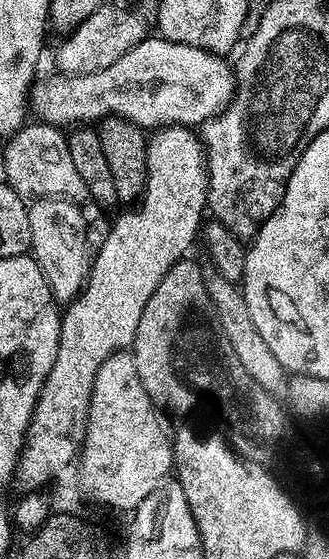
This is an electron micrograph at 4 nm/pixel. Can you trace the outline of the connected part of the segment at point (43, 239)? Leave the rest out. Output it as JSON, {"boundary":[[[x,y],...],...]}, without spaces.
{"boundary":[[[40,198],[29,206],[30,253],[37,260],[55,301],[70,304],[79,297],[79,291],[87,285],[91,272],[92,255],[87,255],[87,226],[83,214],[74,201],[61,198]]]}

